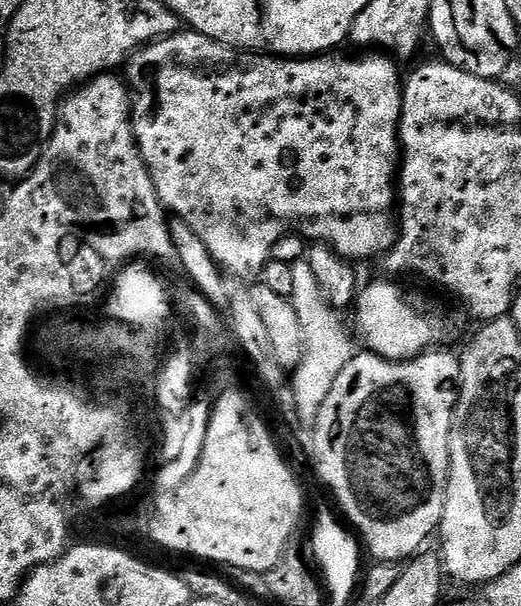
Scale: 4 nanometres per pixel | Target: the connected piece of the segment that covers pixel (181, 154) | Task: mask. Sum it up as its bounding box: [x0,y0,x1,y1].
[125,30,405,280]

